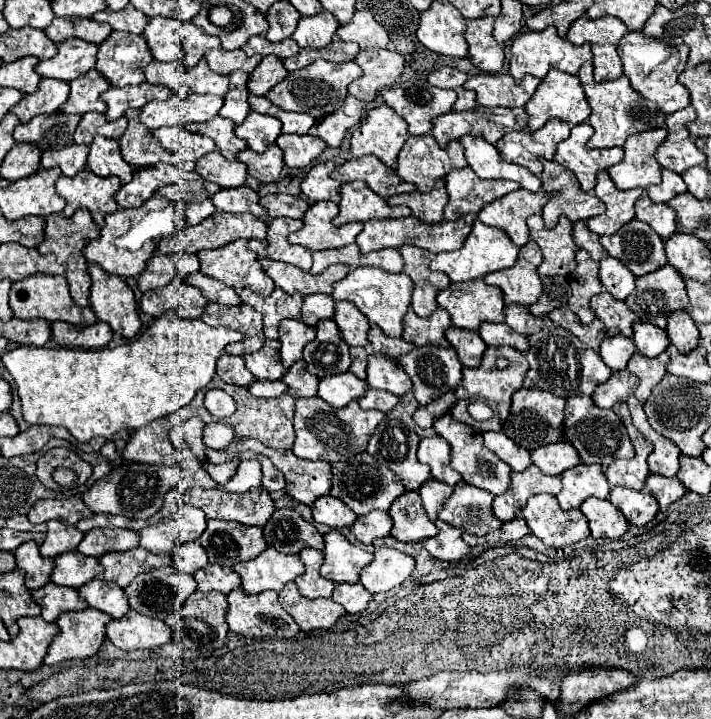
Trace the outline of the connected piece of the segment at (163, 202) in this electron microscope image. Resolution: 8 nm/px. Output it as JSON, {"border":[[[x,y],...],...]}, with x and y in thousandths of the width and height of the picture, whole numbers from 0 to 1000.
{"border":[[[217,271],[194,291],[169,291],[149,299],[149,313],[141,318],[138,332],[127,332],[118,344],[124,366],[138,366],[149,380],[169,385],[191,385],[205,374],[205,363],[214,357],[222,335],[245,321],[245,285],[242,280]]]}

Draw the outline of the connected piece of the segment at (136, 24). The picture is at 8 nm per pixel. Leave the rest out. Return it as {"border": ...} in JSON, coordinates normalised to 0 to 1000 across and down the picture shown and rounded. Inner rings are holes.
{"border":[[[183,4],[172,15],[146,13],[141,18],[132,18],[129,26],[138,32],[152,32],[160,43],[177,43],[177,46],[188,46],[188,49],[200,49],[203,38],[208,32],[208,24]]]}

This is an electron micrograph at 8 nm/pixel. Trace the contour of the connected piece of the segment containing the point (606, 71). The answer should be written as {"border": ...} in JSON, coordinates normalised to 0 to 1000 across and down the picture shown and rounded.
{"border":[[[816,24],[799,40],[796,54],[805,60],[830,60],[835,74],[835,110],[869,110],[875,99],[875,85],[866,74],[869,57],[883,46],[880,35],[866,24],[847,24],[847,26],[827,26]]]}

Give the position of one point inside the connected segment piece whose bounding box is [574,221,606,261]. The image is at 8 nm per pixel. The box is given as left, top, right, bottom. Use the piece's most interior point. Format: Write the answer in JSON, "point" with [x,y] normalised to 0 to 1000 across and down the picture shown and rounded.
{"point":[820,330]}

